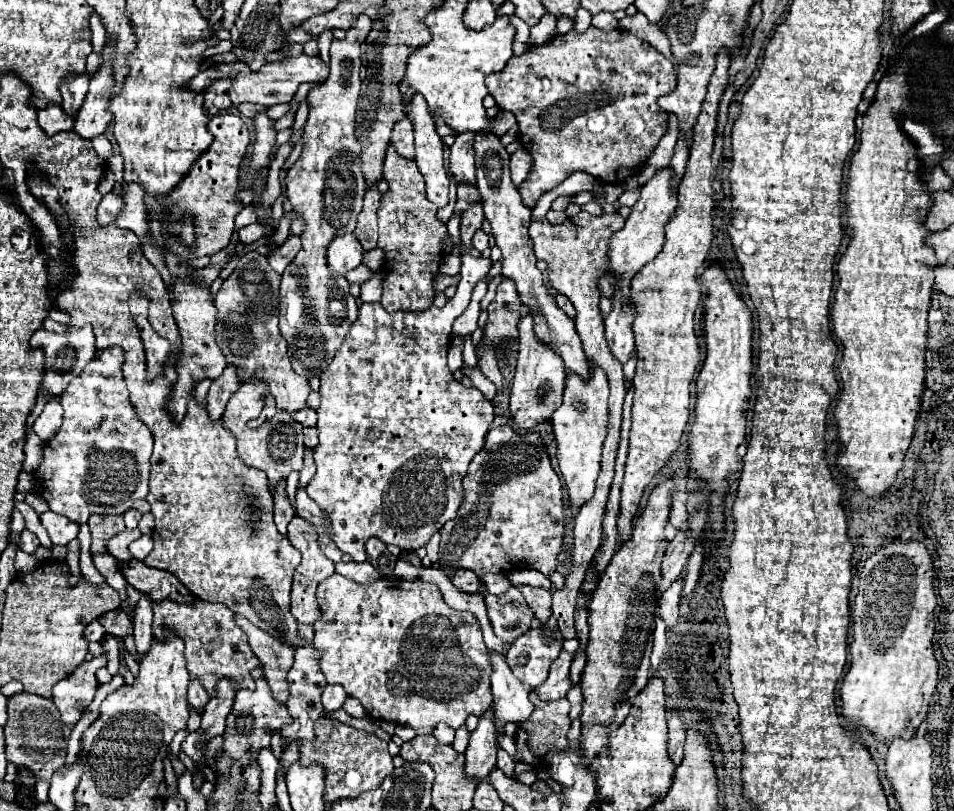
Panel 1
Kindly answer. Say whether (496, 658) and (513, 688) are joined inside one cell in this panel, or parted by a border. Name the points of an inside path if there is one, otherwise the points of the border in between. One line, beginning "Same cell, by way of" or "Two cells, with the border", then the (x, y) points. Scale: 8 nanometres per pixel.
Same cell, by way of (513, 686)

